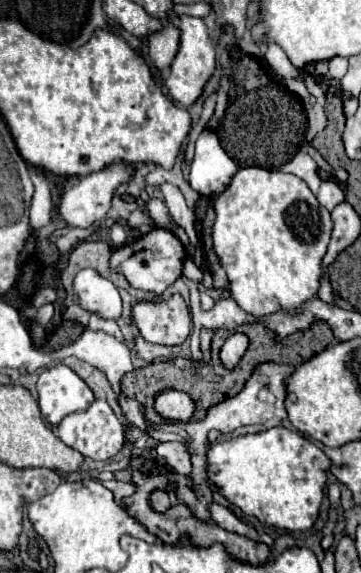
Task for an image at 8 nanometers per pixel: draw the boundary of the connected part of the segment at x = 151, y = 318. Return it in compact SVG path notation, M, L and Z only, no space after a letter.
M181 296L161 302L137 302L131 308L131 316L147 342L179 346L189 336L191 316Z

